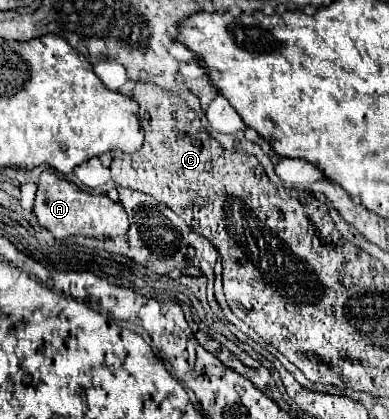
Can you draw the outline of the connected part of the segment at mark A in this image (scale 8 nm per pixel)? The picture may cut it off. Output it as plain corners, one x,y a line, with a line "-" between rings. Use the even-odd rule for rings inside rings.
44,171
38,181
38,193
34,199
34,215
40,225
46,227
56,239
70,235
84,237
116,237
128,231
128,217
120,203
108,199
108,195
92,195
82,191
72,181
56,177
52,171

